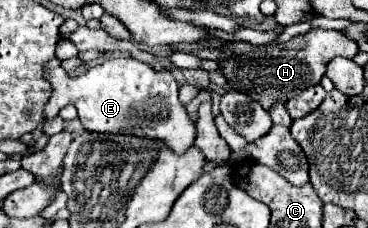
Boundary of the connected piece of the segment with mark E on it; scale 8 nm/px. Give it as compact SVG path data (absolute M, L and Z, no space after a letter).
M54 58L54 60L50 60L50 64L46 64L46 80L52 84L54 92L44 108L44 118L54 118L54 116L58 116L60 108L64 108L66 104L74 104L78 110L78 118L82 120L82 126L90 132L156 138L156 140L162 140L174 154L186 152L188 148L192 148L192 144L196 140L194 120L188 116L188 110L178 100L178 84L170 70L158 72L152 66L138 62L138 60L106 60L106 62L90 68L86 74L82 74L78 78L70 78L60 68L60 60Z

